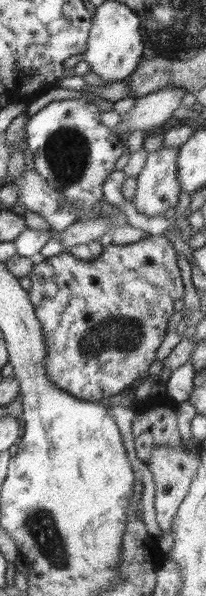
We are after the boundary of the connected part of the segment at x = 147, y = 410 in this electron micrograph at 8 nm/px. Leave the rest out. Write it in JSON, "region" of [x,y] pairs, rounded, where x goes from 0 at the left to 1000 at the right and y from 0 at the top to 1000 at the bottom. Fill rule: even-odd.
{"region":[[[757,661],[650,678],[660,688],[636,720],[660,763],[694,779],[718,779],[757,748],[898,750],[859,710],[869,683],[840,668],[816,661]]]}

